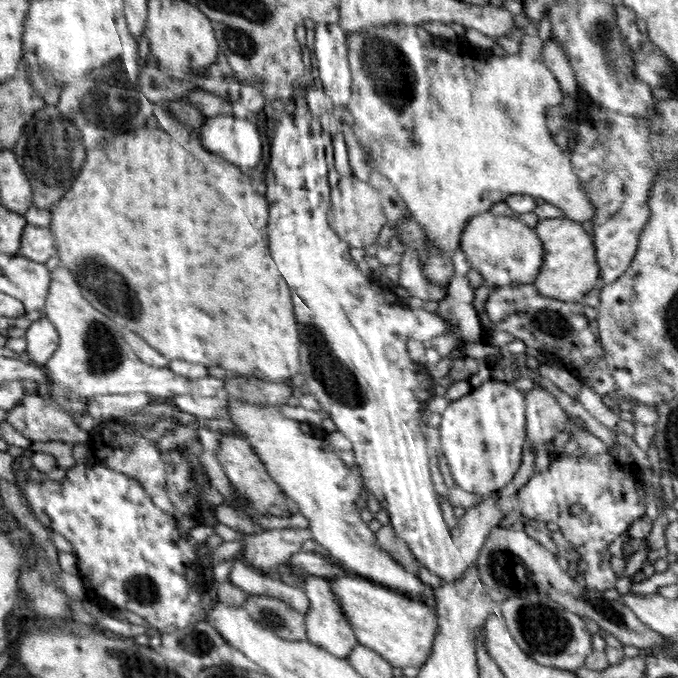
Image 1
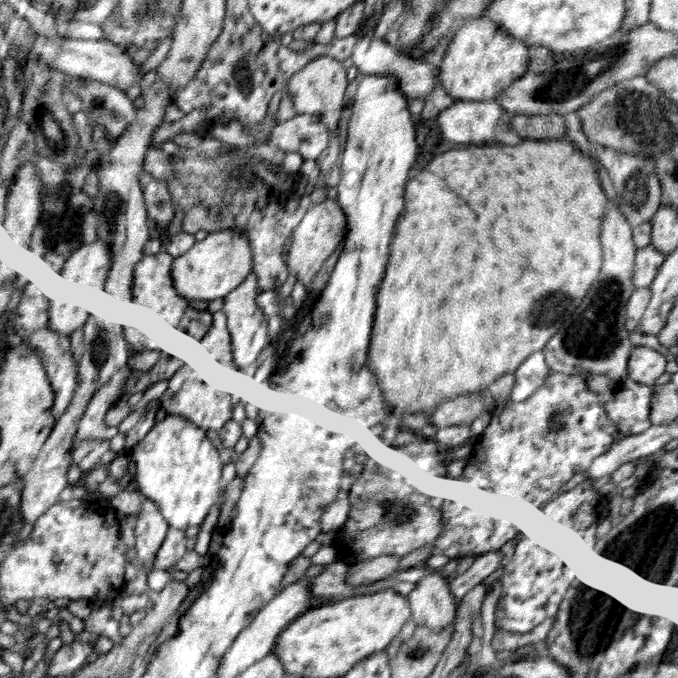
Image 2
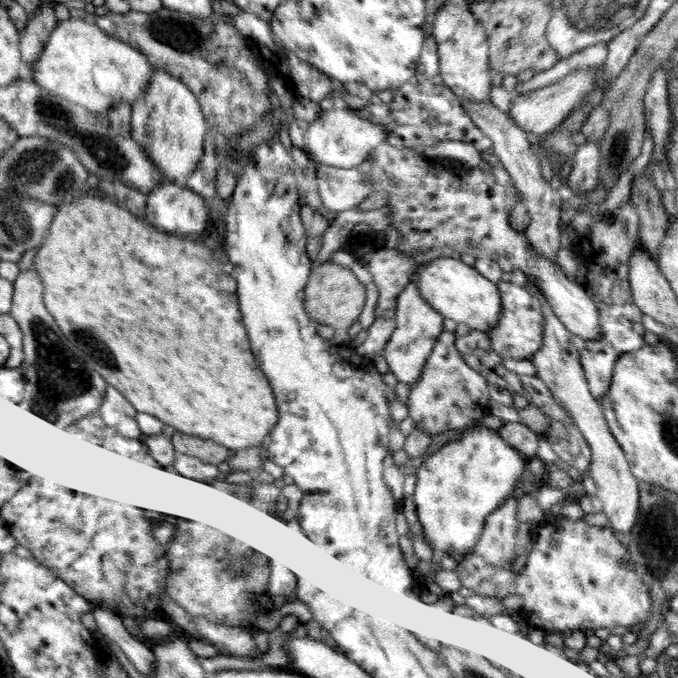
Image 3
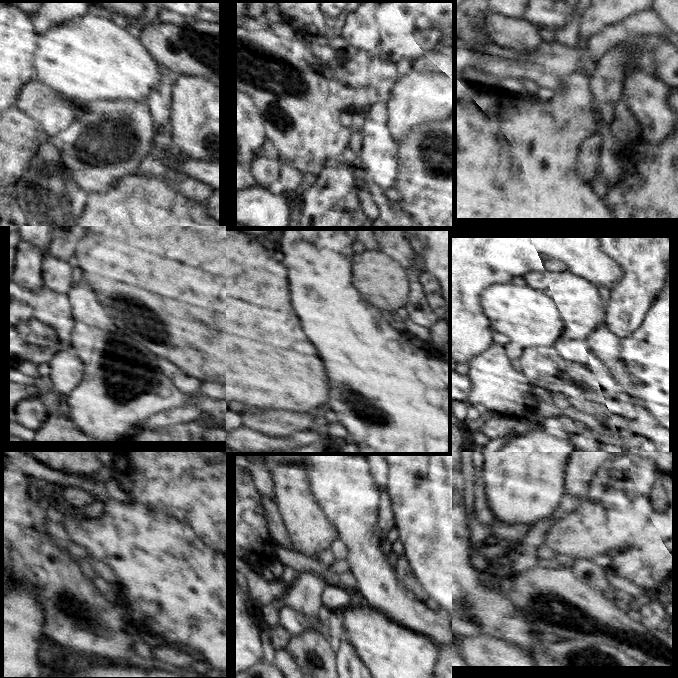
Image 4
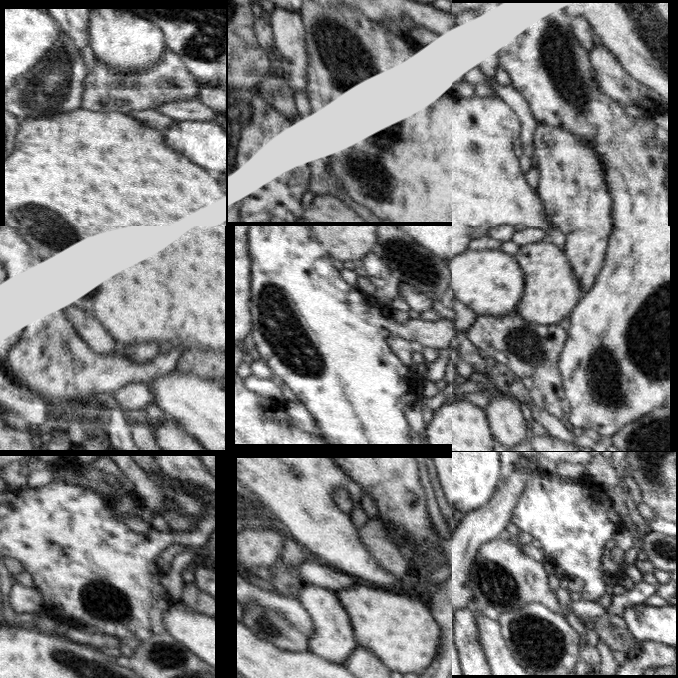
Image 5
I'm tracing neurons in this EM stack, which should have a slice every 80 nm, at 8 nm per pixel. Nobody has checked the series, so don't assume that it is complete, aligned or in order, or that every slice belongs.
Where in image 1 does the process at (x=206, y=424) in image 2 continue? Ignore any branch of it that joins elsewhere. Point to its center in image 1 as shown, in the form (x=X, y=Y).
(x=457, y=308)

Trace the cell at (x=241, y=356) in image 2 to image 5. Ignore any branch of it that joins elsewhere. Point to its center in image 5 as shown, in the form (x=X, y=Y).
(x=441, y=171)

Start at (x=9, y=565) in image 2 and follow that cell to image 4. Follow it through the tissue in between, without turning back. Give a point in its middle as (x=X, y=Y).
(x=629, y=521)

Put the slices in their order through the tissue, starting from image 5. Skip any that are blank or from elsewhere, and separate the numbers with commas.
5, 1, 4, 3, 2

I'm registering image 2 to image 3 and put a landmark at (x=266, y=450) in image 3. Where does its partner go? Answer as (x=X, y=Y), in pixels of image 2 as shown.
(x=386, y=405)

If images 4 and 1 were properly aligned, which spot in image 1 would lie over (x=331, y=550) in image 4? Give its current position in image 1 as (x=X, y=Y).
(x=294, y=519)

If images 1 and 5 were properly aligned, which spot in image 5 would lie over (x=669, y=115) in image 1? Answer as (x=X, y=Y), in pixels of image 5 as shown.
(x=630, y=127)

